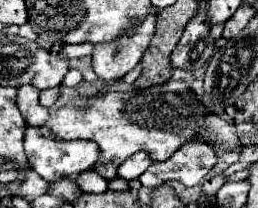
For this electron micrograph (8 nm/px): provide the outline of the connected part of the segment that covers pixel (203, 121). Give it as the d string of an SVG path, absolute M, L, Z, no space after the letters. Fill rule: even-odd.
M169 80L161 86L131 92L107 92L93 98L77 98L67 102L61 110L43 108L39 104L39 92L35 86L17 88L17 104L27 124L47 126L59 140L91 140L99 146L99 162L95 172L105 180L115 178L117 166L131 154L143 150L153 162L165 162L189 140L203 140L207 144L221 144L225 150L241 146L235 124L209 112L185 80Z

